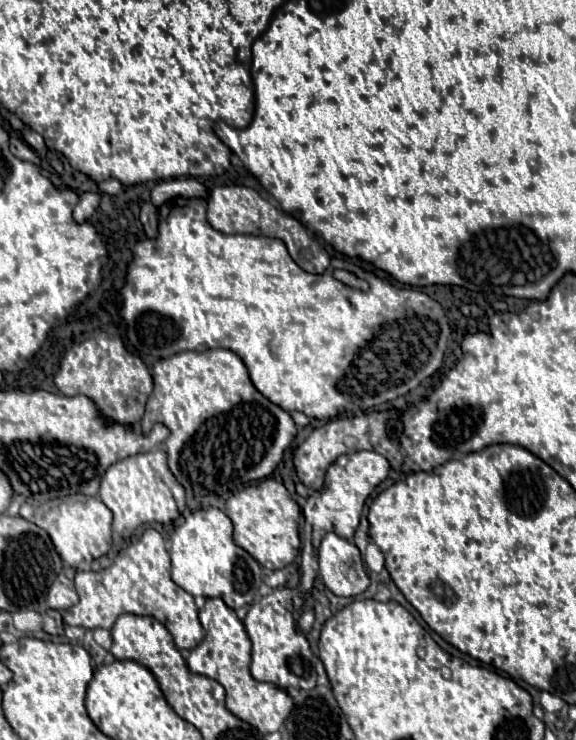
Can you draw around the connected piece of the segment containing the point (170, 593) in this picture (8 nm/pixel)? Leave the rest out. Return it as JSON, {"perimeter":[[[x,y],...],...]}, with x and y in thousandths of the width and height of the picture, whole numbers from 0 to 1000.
{"perimeter":[[[255,714],[238,735],[214,741],[200,751],[189,768],[172,773],[130,776],[137,816],[109,827],[113,843],[161,851],[161,849],[193,849],[214,827],[266,832],[300,857],[304,873],[311,878],[335,878],[352,865],[356,851],[342,835],[342,819],[335,805],[297,784],[293,768],[297,759],[293,759],[293,746],[286,743],[283,724],[273,716]]]}

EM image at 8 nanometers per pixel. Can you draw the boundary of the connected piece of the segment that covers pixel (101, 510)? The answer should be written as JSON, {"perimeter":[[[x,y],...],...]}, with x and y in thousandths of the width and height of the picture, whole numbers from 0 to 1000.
{"perimeter":[[[158,673],[148,678],[78,678],[61,689],[61,708],[89,724],[95,741],[102,743],[109,759],[120,765],[137,765],[158,759],[193,743],[193,689],[172,676]]]}

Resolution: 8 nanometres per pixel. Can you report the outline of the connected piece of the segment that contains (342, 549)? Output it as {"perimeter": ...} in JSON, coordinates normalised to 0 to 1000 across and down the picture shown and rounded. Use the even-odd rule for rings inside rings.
{"perimeter":[[[578,719],[554,738],[554,778],[582,805],[620,805],[641,792],[623,741]]]}

